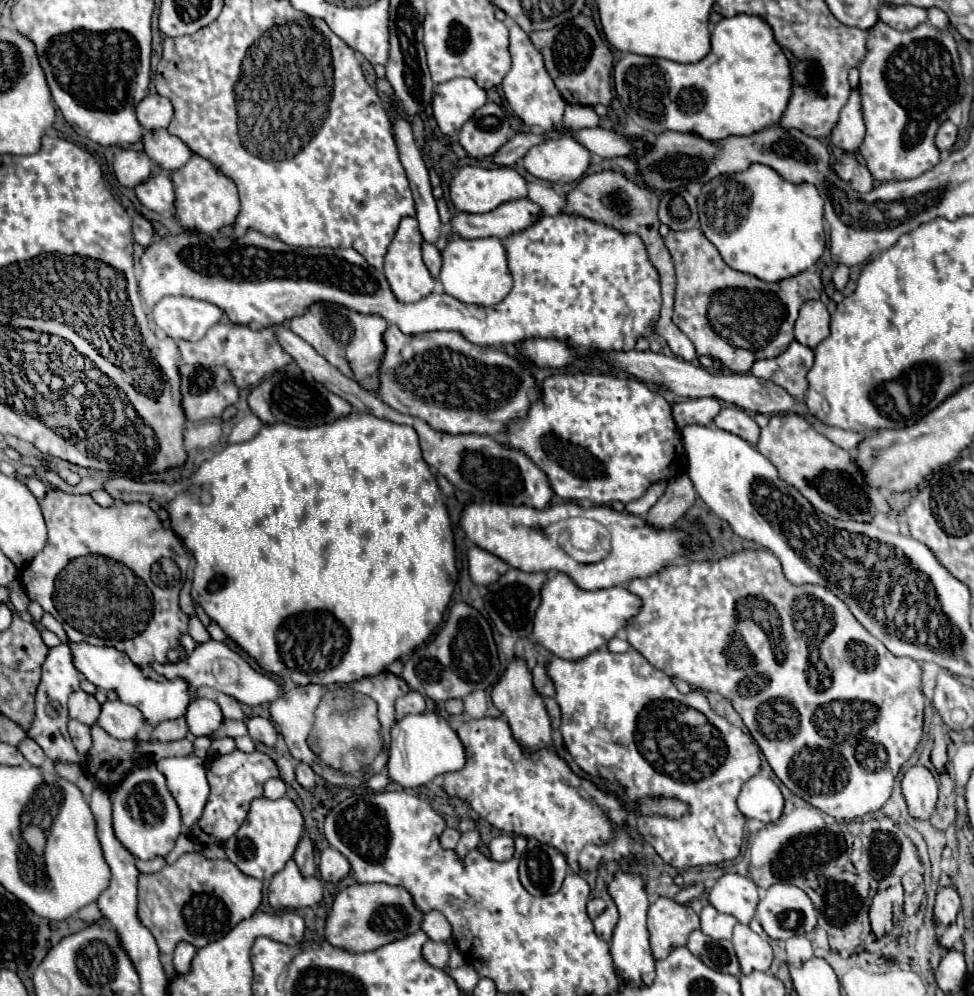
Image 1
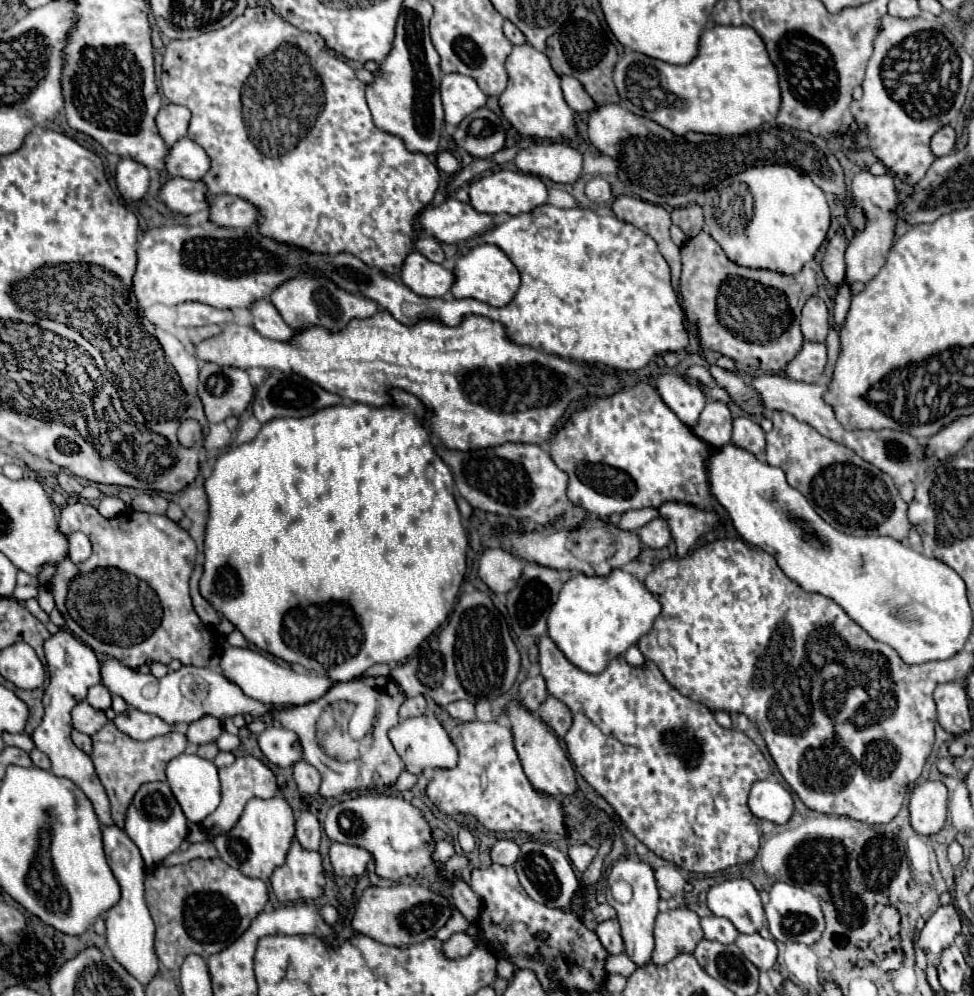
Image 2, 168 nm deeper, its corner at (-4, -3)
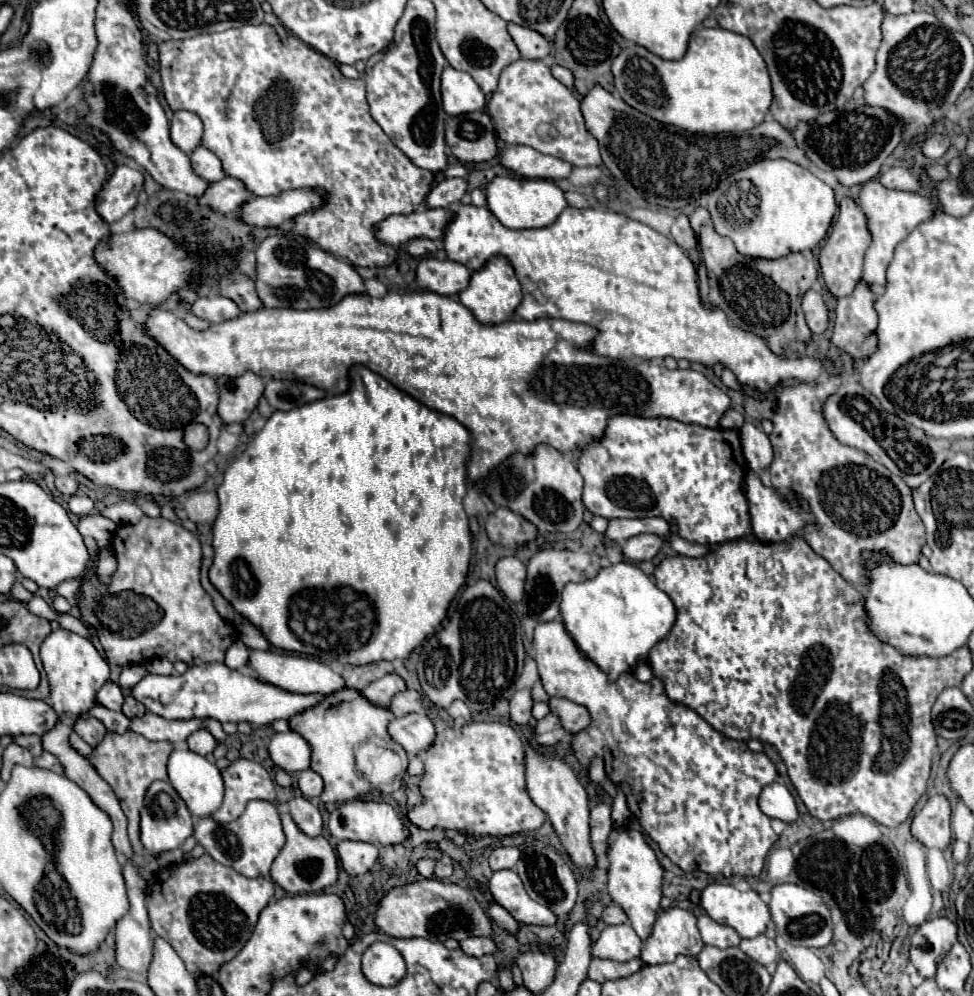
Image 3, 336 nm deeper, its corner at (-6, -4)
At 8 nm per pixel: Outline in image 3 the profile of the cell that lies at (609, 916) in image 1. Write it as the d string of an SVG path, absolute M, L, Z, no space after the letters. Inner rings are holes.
M629 923L607 925L599 939L591 943L591 955L599 959L611 959L617 963L627 963L637 959L641 951L641 939Z

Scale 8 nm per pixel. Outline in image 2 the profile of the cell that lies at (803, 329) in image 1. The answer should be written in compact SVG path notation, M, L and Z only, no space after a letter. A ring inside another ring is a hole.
M811 296L803 306L801 330L809 342L825 342L829 332L829 312L819 296Z

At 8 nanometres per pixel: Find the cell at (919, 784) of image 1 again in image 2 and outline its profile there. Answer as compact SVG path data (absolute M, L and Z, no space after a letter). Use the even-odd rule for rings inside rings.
M925 782L913 788L911 802L911 826L917 834L933 836L937 834L947 816L947 788L941 782Z

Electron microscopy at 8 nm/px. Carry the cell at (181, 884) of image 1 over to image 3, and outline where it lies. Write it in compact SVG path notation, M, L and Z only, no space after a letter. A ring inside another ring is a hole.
M205 853L199 859L181 863L179 873L177 867L163 869L163 873L159 873L159 879L153 881L149 887L147 909L153 931L175 949L175 953L183 959L187 971L197 977L215 977L219 967L225 961L233 959L243 949L243 945L251 937L251 931L257 923L261 909L271 901L271 897L273 897L273 883L269 879L265 877L249 879L237 873L235 869L217 863L211 855Z

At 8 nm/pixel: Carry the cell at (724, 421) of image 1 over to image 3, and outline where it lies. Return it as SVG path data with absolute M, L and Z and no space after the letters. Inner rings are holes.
M743 423L743 427L739 429L739 437L741 437L741 447L747 459L747 465L753 471L759 473L761 469L771 465L773 449L771 449L769 437L759 427L755 427L753 423Z

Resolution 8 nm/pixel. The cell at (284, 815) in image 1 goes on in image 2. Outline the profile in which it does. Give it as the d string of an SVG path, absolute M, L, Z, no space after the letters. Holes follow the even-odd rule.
M275 796L269 800L253 798L247 802L237 824L229 832L215 836L213 844L219 852L219 858L225 864L241 870L249 878L261 878L263 882L269 882L273 870L285 862L293 836L295 836L295 814L283 796Z

